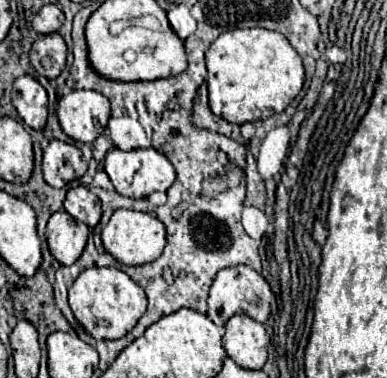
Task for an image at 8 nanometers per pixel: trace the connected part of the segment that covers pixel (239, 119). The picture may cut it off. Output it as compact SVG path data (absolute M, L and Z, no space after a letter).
M237 28L231 32L223 32L205 52L207 58L207 86L209 86L209 106L213 114L219 118L233 122L233 124L245 124L269 118L273 114L283 112L289 102L301 92L305 72L301 56L295 52L295 48L289 44L289 40L273 30L265 28Z

